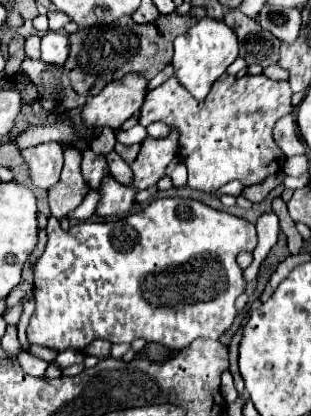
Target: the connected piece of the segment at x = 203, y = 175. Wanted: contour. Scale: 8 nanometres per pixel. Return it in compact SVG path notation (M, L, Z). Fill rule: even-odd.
M263 73L261 75L245 75L245 77L233 77L233 75L221 75L209 95L203 101L193 99L193 95L175 79L167 79L163 85L155 87L145 95L145 101L139 109L139 123L143 127L163 121L169 127L179 131L179 159L185 163L189 171L187 185L199 191L215 191L221 185L229 181L241 181L243 185L255 185L265 181L269 175L275 175L281 171L285 155L279 151L279 145L273 139L273 127L275 123L293 111L291 105L291 89L289 81L283 79L269 79Z

